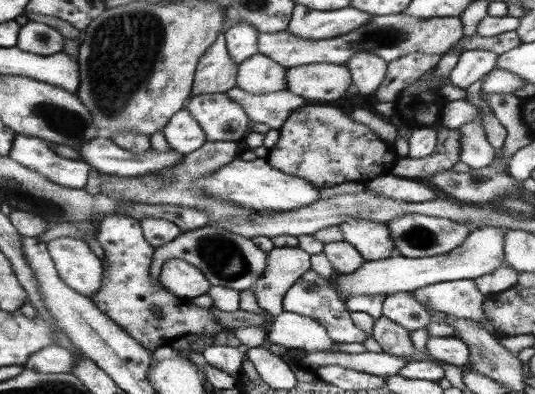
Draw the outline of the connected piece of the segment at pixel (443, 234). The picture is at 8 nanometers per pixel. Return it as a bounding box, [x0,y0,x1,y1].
[386,213,471,258]

